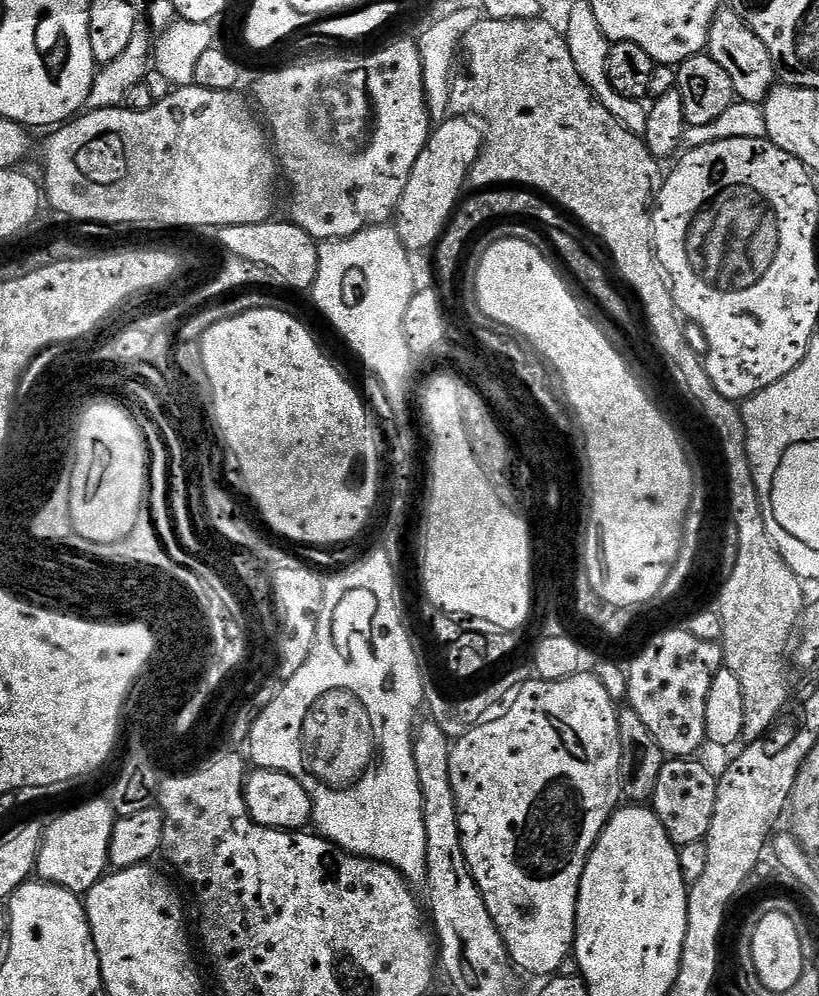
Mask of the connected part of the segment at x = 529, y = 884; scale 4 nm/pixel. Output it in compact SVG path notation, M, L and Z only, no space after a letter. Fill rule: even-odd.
M585 674L582 676L575 676L574 678L562 678L561 680L541 680L539 678L533 678L520 685L518 691L515 693L514 699L516 699L516 701L514 701L513 704L501 714L501 716L493 715L491 718L485 719L479 724L469 727L467 731L465 731L468 733L466 733L460 741L458 739L455 741L452 748L451 758L453 788L456 794L456 808L460 811L460 833L463 836L464 852L467 854L468 864L471 866L472 873L480 888L483 889L485 897L489 900L489 908L492 917L494 918L497 927L500 928L500 932L508 945L508 951L510 951L511 957L519 969L525 968L526 971L533 972L536 976L544 976L543 978L548 978L553 974L559 973L562 962L569 960L574 952L574 945L576 942L576 907L578 906L578 898L580 897L582 874L588 865L588 856L594 850L598 838L604 833L604 827L607 826L608 819L611 818L612 813L616 811L622 800L622 773L626 768L624 743L620 737L618 704L611 700L610 694L606 692L606 687L595 674Z

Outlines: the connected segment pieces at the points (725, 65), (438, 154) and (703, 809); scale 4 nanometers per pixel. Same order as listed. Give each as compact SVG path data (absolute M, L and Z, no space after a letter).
M731 7L721 8L714 18L706 52L714 58L714 62L718 62L718 66L722 66L722 70L726 70L726 74L730 74L730 82L743 103L763 105L777 83L776 67L762 38L758 38L758 34L754 34L754 30L750 30L750 26L746 26L746 22L742 22L742 18Z
M451 118L445 124L440 124L431 129L426 146L422 154L418 154L418 162L414 162L414 170L410 170L410 178L406 182L406 190L402 190L402 198L398 202L394 213L394 227L400 235L400 243L408 249L409 253L424 252L439 241L440 235L447 228L452 213L456 211L461 199L460 191L468 184L468 175L486 143L485 133L479 123L468 118Z
M668 758L662 766L662 774L658 776L658 786L654 789L650 801L652 811L656 812L660 821L666 826L666 832L676 843L677 848L690 846L690 842L705 842L710 834L710 826L714 822L714 808L718 806L717 773L712 773L700 758Z

